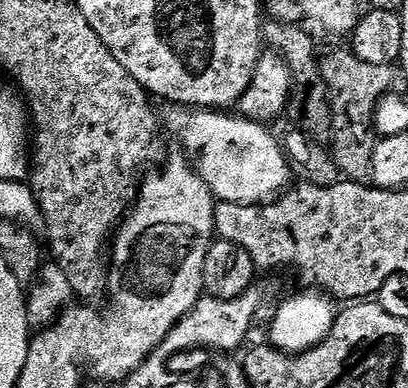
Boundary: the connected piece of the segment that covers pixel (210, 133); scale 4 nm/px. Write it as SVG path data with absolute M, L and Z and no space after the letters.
M172 107L169 110L169 113L162 117L167 132L169 129L188 148L189 158L196 157L194 168L217 202L263 205L289 188L288 180L293 180L294 177L289 158L283 144L277 138L276 141L272 138L272 133L268 130L271 128L267 124L250 121L243 115L227 117L229 114L224 111L189 111L184 107Z

